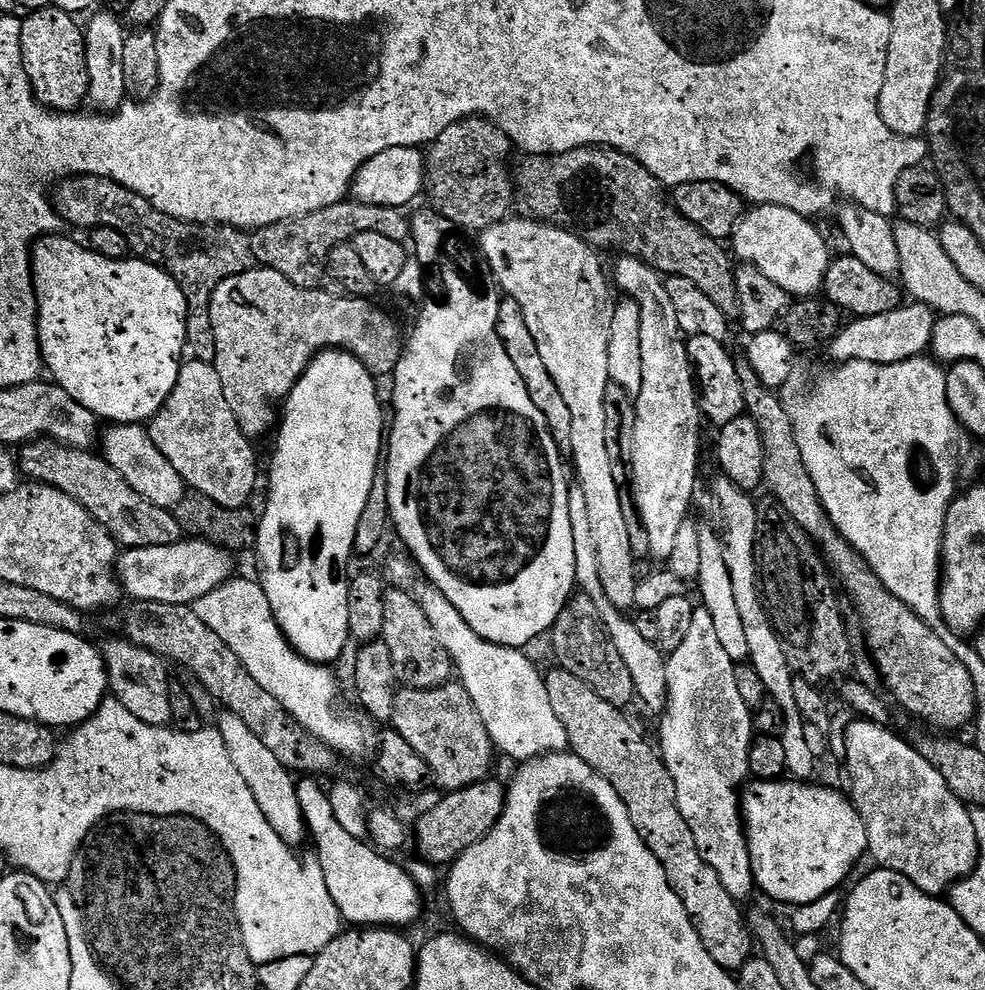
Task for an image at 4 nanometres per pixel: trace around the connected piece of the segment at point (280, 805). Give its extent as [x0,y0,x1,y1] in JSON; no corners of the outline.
[218,711,306,846]

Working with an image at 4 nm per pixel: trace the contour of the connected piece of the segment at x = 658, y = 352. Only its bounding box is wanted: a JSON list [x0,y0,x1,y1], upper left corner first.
[614,255,702,561]

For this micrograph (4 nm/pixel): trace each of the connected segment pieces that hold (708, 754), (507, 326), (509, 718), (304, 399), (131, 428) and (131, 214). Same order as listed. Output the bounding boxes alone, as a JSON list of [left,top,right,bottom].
[[659,606,756,902],[496,296,571,454],[386,555,568,762],[254,350,386,666],[102,424,186,510],[50,176,410,364]]

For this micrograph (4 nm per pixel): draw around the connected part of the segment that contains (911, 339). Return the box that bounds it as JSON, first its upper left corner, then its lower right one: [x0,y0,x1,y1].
[826,301,937,365]

